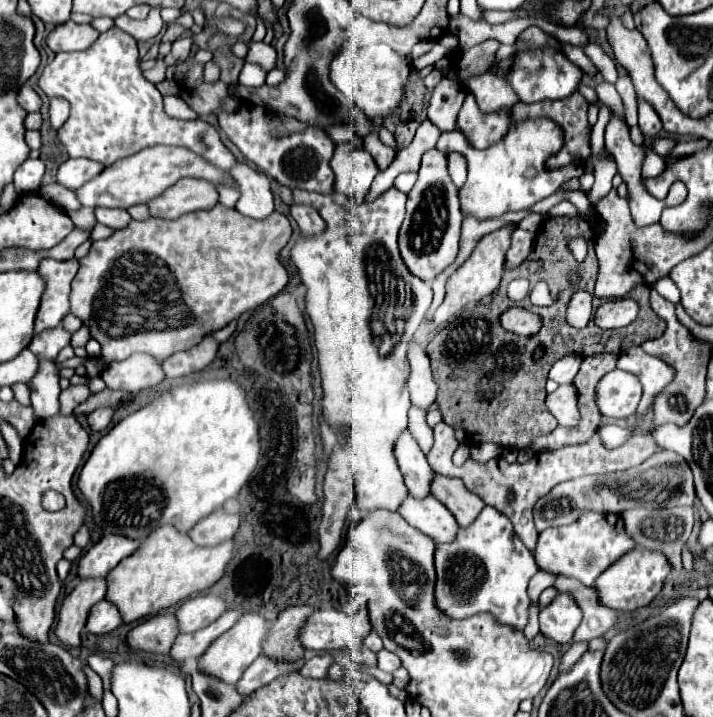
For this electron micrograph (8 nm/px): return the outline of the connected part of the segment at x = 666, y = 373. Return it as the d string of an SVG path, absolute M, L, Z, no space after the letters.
M630 348L628 352L624 352L618 358L618 368L636 374L644 386L644 396L638 406L638 412L650 408L652 398L674 378L674 372L668 364L646 354L642 348Z

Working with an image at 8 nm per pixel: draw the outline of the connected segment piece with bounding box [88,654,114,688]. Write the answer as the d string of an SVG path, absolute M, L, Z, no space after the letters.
M92 654L88 656L88 664L90 668L102 676L102 682L104 682L104 688L110 688L110 680L106 680L106 676L110 676L110 668L114 666L114 662L106 656L100 656L100 654Z

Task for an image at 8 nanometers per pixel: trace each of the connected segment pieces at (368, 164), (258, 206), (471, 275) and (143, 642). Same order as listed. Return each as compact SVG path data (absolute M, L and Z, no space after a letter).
M346 142L336 146L330 166L336 174L334 190L352 198L354 204L366 202L370 184L378 174L374 158L366 150L352 148L352 144Z
M238 164L234 168L232 176L238 180L242 188L242 196L236 204L236 210L242 216L254 218L254 220L264 220L274 212L274 198L270 192L270 180L266 174L252 170L246 164Z
M506 224L502 230L496 230L496 232L484 236L480 240L480 244L472 252L472 256L458 270L454 270L452 276L448 278L448 282L446 282L446 298L444 298L442 306L436 310L436 316L434 316L436 324L448 320L456 312L460 312L466 304L478 302L478 300L490 296L500 286L502 274L506 270L506 252L510 248L510 240L512 240L512 224Z
M160 612L134 626L126 642L136 650L168 654L178 636L178 620L172 612Z

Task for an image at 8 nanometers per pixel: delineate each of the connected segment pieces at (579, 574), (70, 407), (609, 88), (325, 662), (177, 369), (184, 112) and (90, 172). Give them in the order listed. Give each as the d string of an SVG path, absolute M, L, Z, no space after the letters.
M582 512L580 520L570 526L546 528L538 534L534 558L540 570L556 576L574 578L586 586L592 586L594 580L622 554L632 550L636 544L624 530L622 518L616 514L598 514L598 512Z
M70 385L62 390L59 396L60 413L72 414L76 410L76 406L80 406L82 402L86 402L90 398L90 388L87 385Z
M600 82L600 84L596 84L596 96L598 96L598 102L600 104L606 104L606 106L610 106L610 108L614 108L620 116L624 114L624 106L622 106L622 98L618 96L618 92L616 92L616 88L614 88L614 84L608 84L608 82Z
M322 654L322 656L314 656L310 660L306 660L306 664L300 668L300 674L304 678L318 678L318 680L326 680L328 678L328 668L332 664L332 656L330 654Z
M204 338L198 346L186 350L186 352L178 352L168 356L166 360L160 362L166 378L182 378L188 376L196 370L204 370L216 356L216 342L210 338Z
M164 96L164 112L172 118L196 118L198 116L180 96Z
M70 158L66 162L60 164L56 180L58 184L66 186L68 190L78 190L82 184L86 184L88 180L92 180L94 174L102 172L102 164L94 162L94 160L86 160L86 158Z

